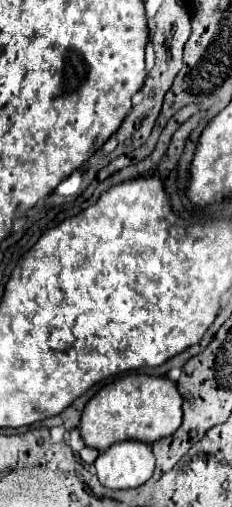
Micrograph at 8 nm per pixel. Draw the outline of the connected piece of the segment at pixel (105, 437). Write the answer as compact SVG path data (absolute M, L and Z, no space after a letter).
M126 375L104 385L84 407L80 421L80 433L88 447L98 451L126 439L154 443L162 437L172 435L182 423L182 395L176 383L168 377L154 375Z

